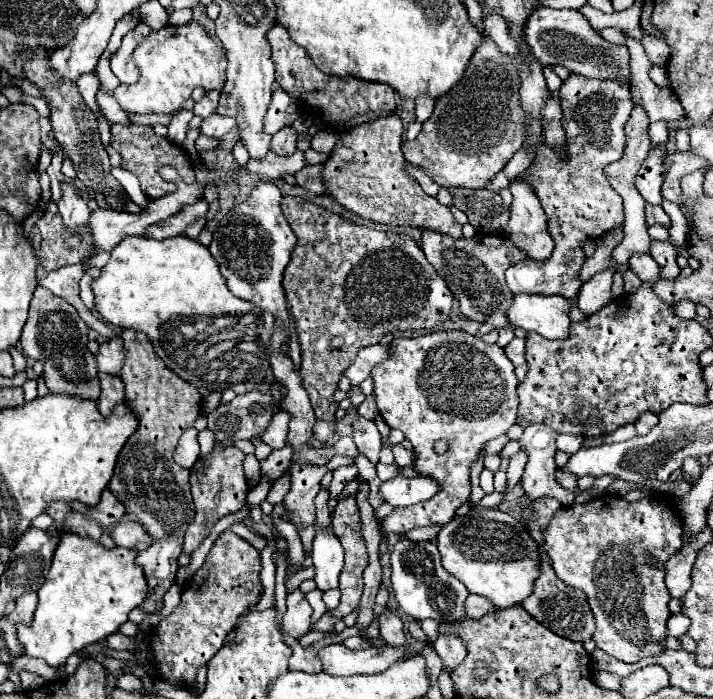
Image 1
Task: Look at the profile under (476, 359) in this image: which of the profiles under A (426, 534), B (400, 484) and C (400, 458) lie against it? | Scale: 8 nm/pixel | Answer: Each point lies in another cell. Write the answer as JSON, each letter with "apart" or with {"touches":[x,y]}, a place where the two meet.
{"A":{"touches":[423,526]},"B":{"touches":[424,500]},"C":{"touches":[414,457]}}

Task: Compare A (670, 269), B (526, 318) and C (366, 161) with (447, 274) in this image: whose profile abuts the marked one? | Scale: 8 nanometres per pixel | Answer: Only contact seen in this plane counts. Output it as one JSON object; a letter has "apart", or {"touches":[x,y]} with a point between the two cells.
{"A":"apart","B":{"touches":[505,311]},"C":{"touches":[442,231]}}

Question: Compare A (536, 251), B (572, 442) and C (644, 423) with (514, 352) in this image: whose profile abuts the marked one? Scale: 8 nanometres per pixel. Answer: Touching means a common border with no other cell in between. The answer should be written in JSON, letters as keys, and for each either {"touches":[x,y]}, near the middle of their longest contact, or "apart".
{"A":"apart","B":"apart","C":"apart"}

